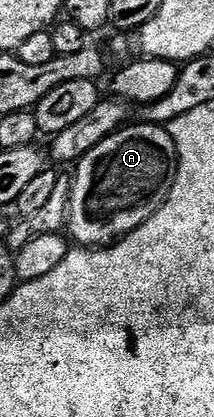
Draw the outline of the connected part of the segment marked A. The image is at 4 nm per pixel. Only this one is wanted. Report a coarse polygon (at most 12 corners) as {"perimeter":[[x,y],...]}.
{"perimeter":[[134,123],[75,164],[73,244],[110,247],[166,201],[172,134]]}

